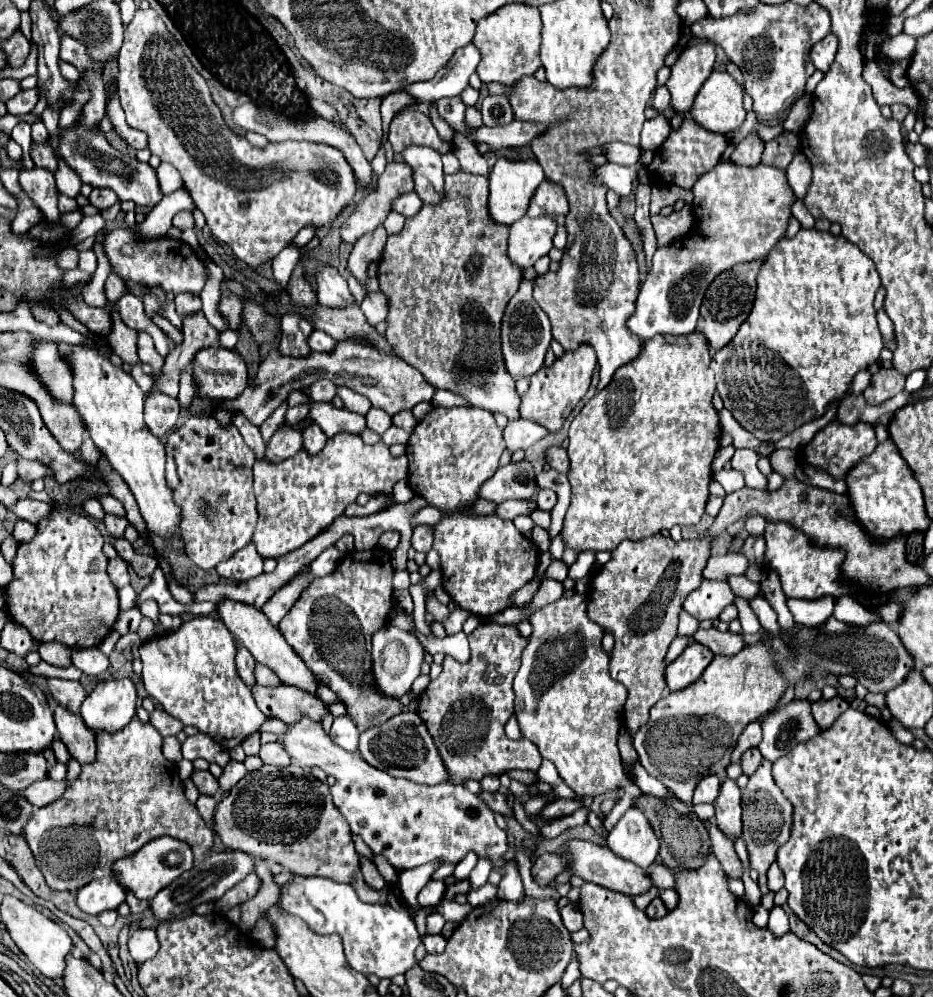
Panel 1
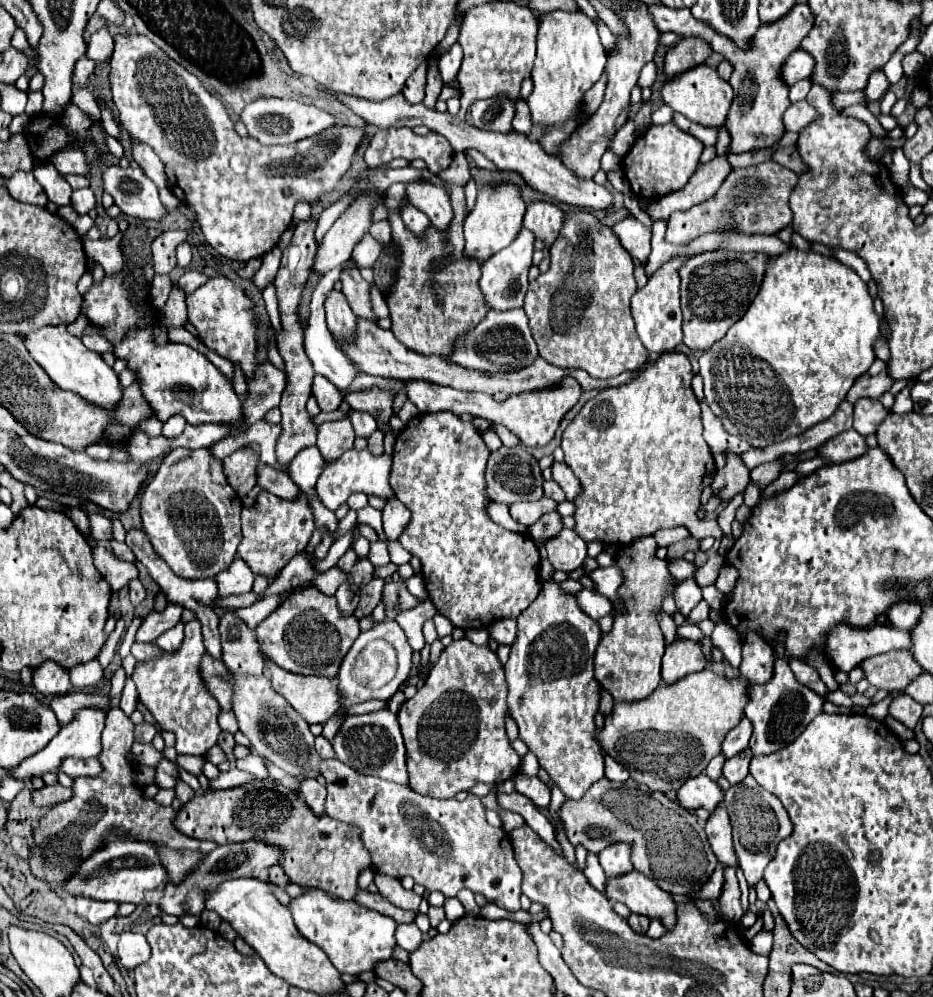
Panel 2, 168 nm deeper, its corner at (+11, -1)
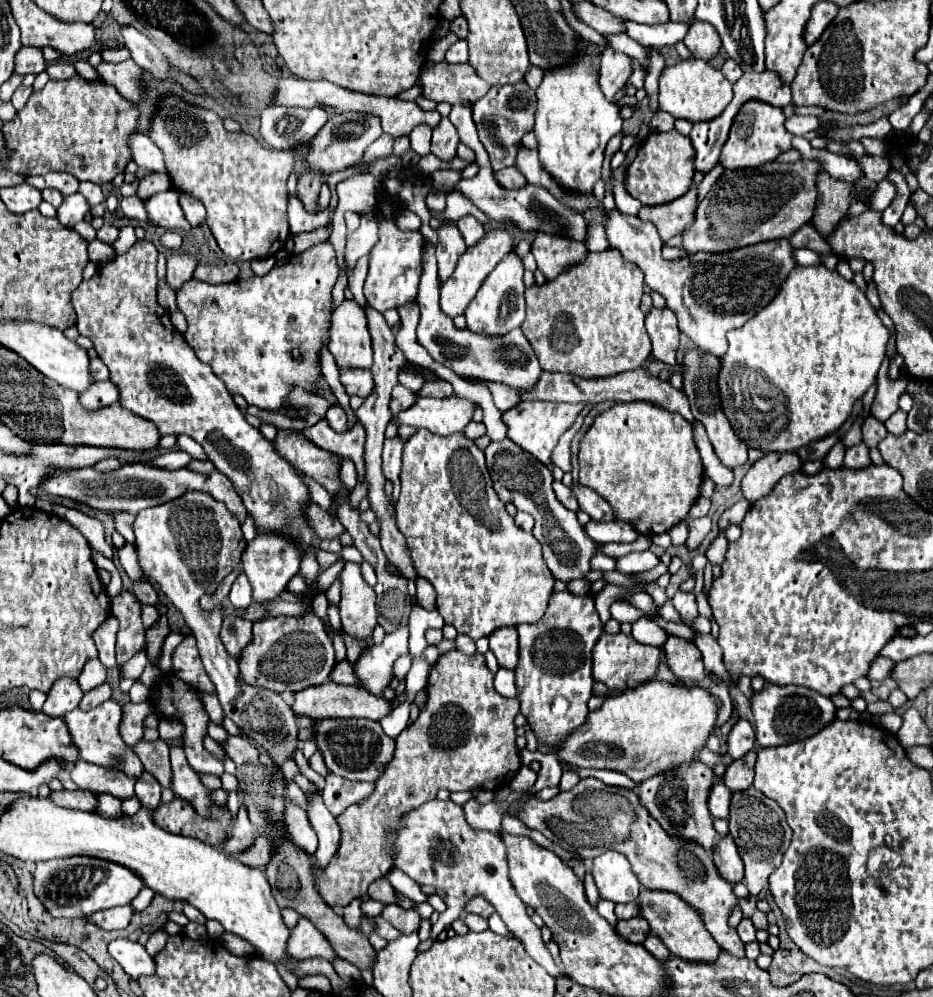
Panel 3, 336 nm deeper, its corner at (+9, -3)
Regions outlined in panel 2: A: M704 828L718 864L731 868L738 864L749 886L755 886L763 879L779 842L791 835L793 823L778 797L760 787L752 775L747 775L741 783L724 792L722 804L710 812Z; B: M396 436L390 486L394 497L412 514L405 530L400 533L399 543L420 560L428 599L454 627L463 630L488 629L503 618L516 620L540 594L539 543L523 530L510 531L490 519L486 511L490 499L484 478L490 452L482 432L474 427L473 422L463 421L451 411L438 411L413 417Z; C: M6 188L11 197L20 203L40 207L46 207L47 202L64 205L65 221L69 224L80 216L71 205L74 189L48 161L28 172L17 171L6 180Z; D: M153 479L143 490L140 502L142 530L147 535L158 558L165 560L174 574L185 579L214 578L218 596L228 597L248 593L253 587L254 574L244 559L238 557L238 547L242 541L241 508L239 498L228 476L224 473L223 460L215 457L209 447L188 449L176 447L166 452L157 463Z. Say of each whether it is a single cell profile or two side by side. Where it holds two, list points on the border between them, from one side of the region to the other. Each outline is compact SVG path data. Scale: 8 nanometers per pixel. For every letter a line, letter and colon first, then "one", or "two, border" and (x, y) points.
A: two, border (720, 805), (728, 815), (734, 854), (738, 863)
B: one
C: two, border (32, 170), (34, 178), (42, 186), (49, 201)
D: two, border (237, 555), (226, 567), (214, 578)

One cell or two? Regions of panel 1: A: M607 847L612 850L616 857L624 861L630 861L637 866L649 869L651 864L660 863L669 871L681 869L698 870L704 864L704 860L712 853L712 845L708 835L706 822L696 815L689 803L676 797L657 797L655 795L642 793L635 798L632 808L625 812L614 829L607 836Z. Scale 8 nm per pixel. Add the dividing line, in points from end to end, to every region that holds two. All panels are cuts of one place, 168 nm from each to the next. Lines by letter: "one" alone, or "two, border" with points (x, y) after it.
A: two, border (632, 807), (637, 807), (643, 813), (658, 839), (659, 846), (655, 862)

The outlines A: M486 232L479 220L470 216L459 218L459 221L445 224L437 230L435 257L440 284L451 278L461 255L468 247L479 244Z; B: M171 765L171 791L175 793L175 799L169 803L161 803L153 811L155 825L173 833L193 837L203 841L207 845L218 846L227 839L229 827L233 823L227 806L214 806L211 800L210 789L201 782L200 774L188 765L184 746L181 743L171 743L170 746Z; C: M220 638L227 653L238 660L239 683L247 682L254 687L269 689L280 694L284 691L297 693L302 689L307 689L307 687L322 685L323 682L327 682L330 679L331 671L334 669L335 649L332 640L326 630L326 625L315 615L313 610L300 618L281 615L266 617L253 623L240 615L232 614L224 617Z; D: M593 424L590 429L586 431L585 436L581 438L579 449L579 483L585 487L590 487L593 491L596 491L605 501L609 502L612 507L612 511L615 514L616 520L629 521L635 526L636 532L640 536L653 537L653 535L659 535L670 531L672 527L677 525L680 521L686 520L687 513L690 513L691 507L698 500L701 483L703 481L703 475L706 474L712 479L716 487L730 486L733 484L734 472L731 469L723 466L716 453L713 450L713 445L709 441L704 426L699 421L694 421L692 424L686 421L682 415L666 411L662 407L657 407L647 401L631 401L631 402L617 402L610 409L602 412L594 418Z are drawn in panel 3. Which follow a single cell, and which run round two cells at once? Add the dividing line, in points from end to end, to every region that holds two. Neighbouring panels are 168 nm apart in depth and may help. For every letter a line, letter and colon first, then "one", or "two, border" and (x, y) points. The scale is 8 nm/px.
A: two, border (456, 222), (456, 228), (467, 247)
B: two, border (176, 798), (185, 800), (200, 816), (205, 817), (210, 816), (210, 808), (213, 805)
C: two, border (253, 623), (250, 640), (239, 653), (238, 659)
D: two, border (692, 424), (693, 440), (697, 447), (704, 473)

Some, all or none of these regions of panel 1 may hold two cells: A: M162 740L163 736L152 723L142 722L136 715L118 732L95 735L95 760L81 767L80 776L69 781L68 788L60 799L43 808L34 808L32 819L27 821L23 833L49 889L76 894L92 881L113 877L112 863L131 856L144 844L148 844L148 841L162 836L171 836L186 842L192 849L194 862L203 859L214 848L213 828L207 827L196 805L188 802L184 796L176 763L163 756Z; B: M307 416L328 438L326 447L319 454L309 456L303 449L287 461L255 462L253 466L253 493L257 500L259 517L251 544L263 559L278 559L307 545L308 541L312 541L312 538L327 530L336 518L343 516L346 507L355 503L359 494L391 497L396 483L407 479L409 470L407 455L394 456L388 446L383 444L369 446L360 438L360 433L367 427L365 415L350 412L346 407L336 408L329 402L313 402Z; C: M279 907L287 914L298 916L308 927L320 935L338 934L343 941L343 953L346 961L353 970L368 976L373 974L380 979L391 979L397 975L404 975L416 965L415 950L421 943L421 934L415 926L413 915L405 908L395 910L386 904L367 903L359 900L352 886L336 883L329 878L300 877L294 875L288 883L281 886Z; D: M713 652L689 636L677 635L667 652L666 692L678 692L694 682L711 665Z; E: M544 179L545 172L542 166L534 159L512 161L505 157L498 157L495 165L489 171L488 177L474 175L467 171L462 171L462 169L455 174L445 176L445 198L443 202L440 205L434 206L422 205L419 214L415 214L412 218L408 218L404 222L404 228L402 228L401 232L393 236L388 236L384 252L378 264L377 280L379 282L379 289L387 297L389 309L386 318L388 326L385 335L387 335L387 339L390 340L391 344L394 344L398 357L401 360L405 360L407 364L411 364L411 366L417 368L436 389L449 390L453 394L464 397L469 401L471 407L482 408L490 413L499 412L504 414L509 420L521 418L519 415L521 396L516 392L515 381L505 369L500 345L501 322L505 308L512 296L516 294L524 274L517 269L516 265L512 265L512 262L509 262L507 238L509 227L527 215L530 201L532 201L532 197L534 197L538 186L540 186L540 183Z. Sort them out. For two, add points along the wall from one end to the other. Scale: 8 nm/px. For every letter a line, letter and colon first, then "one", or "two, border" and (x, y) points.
A: one
B: two, border (358, 435), (340, 432), (328, 438)
C: one
D: two, border (691, 640), (680, 653), (667, 665)
E: two, border (487, 177), (487, 214), (496, 224), (508, 227)

